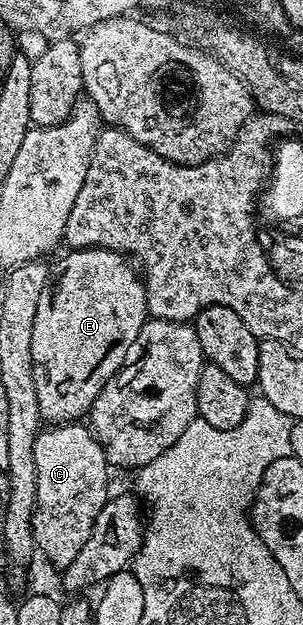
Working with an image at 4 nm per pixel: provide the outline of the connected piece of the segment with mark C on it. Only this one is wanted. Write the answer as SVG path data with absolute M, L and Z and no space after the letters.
M78 421L39 430L34 452L38 502L34 510L34 545L43 560L64 569L76 561L88 533L92 533L92 525L108 498L106 486L111 472L94 432Z

